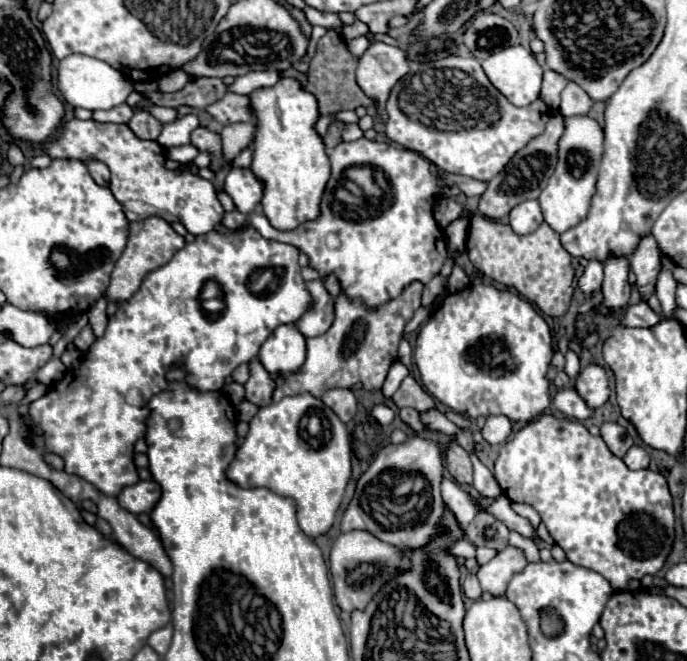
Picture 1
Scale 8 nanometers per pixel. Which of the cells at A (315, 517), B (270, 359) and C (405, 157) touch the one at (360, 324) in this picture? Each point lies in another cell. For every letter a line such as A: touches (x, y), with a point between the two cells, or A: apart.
A: touches (297, 394)
B: touches (304, 359)
C: touches (382, 303)

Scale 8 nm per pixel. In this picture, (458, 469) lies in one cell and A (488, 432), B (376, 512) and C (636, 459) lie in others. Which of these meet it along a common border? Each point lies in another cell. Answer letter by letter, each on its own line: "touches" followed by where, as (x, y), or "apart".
A: apart
B: touches (443, 458)
C: apart

